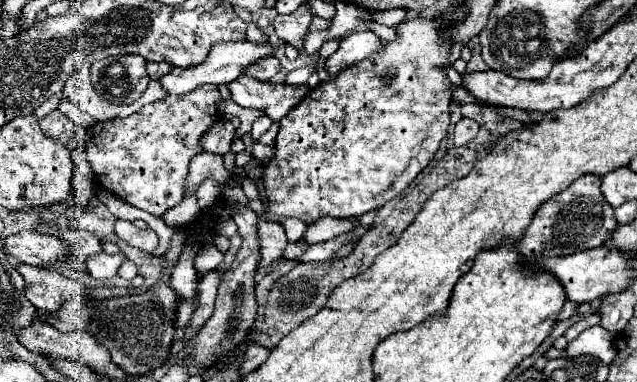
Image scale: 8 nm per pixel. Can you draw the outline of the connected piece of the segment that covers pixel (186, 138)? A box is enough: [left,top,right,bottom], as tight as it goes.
[85,87,221,217]

